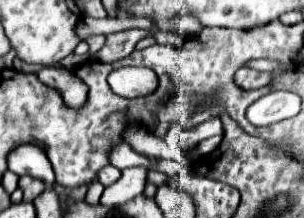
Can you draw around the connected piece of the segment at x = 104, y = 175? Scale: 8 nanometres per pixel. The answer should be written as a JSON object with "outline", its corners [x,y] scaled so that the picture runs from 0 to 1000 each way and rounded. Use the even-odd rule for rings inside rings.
{"outline":[[[349,757],[349,766],[336,766],[336,775],[322,784],[322,830],[329,830],[342,858],[368,849],[388,812],[395,812],[395,784],[388,784],[382,766],[368,766],[368,757]]]}

